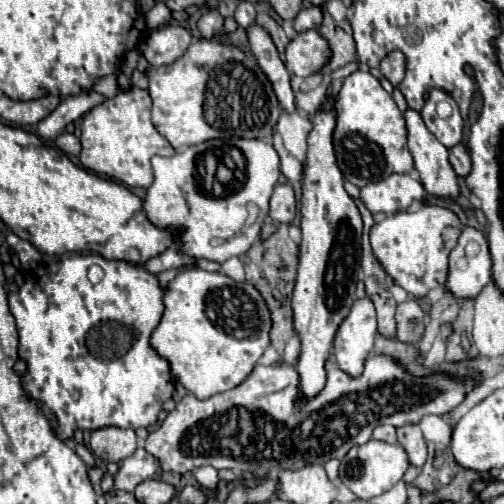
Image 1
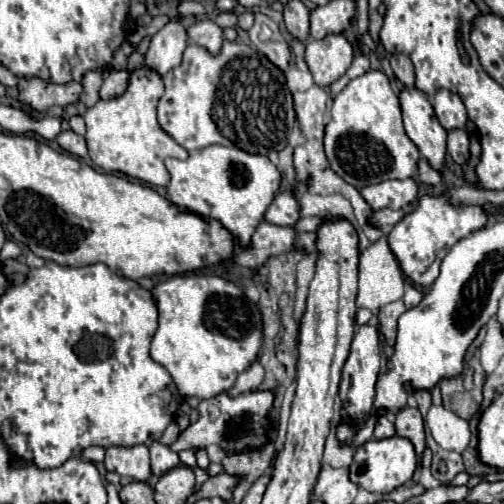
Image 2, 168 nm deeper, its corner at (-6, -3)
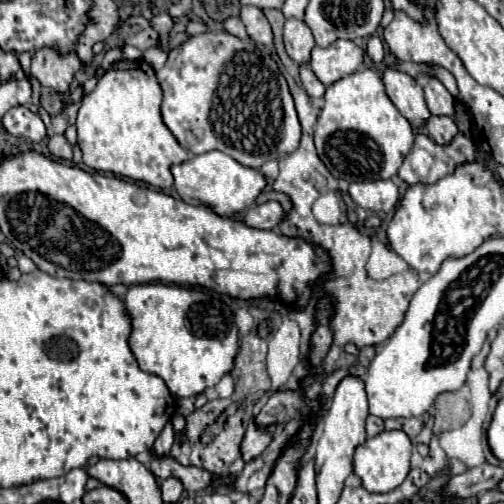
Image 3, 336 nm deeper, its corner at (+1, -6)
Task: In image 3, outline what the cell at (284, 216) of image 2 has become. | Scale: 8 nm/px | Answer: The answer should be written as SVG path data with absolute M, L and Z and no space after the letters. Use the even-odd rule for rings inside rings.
M270 200L270 202L264 202L264 204L258 204L258 206L250 206L246 210L246 216L244 216L244 222L252 228L262 228L262 230L276 230L278 228L278 222L282 218L284 210L280 206L280 202L276 200Z

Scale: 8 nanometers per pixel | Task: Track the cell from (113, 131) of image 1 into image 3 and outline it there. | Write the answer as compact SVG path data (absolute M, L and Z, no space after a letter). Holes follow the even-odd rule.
M144 58L118 60L112 64L112 68L98 80L96 88L82 96L78 108L76 130L84 164L96 172L112 172L168 190L174 184L170 168L186 162L190 154L164 126L160 102L162 88L156 80L154 68L146 64Z

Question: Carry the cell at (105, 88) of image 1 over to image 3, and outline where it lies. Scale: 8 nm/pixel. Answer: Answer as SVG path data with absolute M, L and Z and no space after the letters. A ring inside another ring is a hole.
M40 48L32 56L30 74L36 76L44 88L52 88L54 92L68 92L74 72L80 66L82 62L76 52L60 54L52 48Z

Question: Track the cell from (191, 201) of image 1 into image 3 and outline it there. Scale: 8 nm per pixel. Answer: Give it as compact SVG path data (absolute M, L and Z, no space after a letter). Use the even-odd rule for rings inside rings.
M212 150L200 156L194 156L192 160L172 166L174 174L174 188L180 194L180 198L188 204L210 206L220 216L232 216L248 206L254 204L256 196L266 186L264 176L248 166L242 166L228 154L220 150Z

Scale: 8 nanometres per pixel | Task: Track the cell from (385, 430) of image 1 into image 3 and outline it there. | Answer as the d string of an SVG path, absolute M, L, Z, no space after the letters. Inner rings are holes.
M368 416L366 418L366 434L376 436L380 432L384 432L384 422L380 418L376 418L376 416Z

